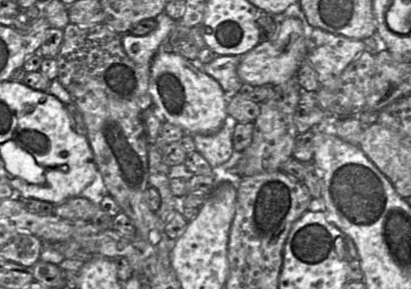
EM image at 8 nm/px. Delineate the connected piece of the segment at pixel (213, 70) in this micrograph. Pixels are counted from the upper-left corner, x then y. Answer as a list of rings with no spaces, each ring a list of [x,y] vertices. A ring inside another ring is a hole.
[[[223,55],[217,56],[210,63],[204,64],[196,60],[191,63],[199,70],[213,77],[225,92],[239,91],[243,82],[237,74],[237,67],[242,56]]]

